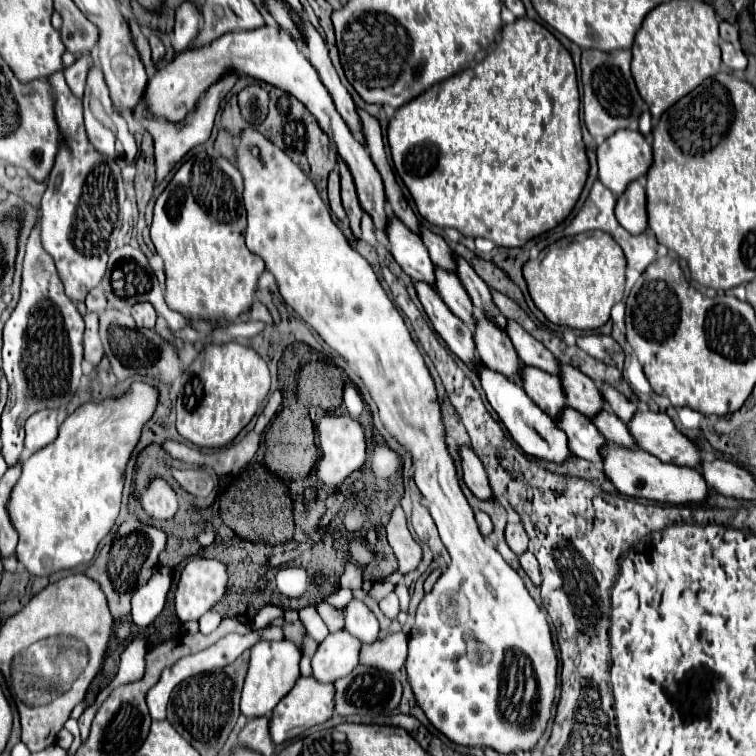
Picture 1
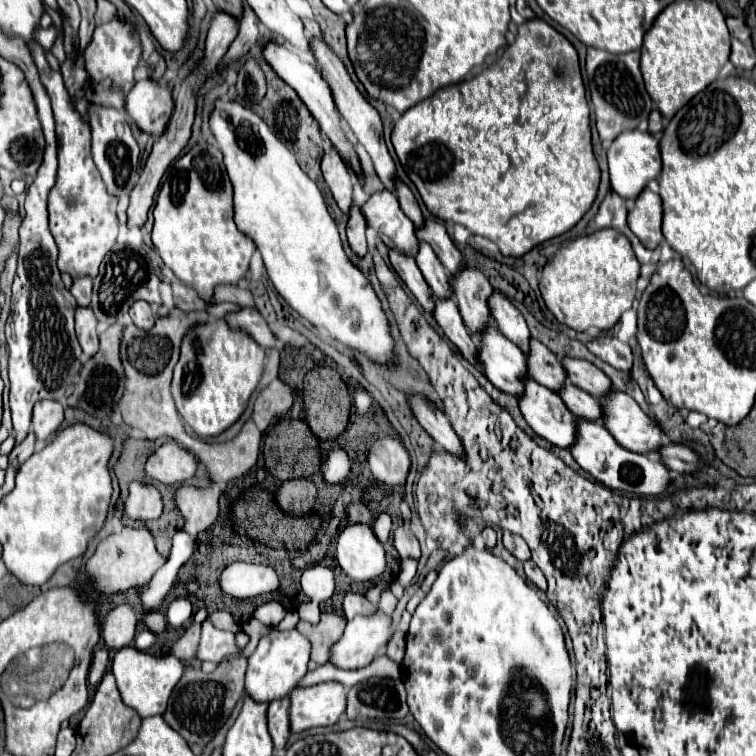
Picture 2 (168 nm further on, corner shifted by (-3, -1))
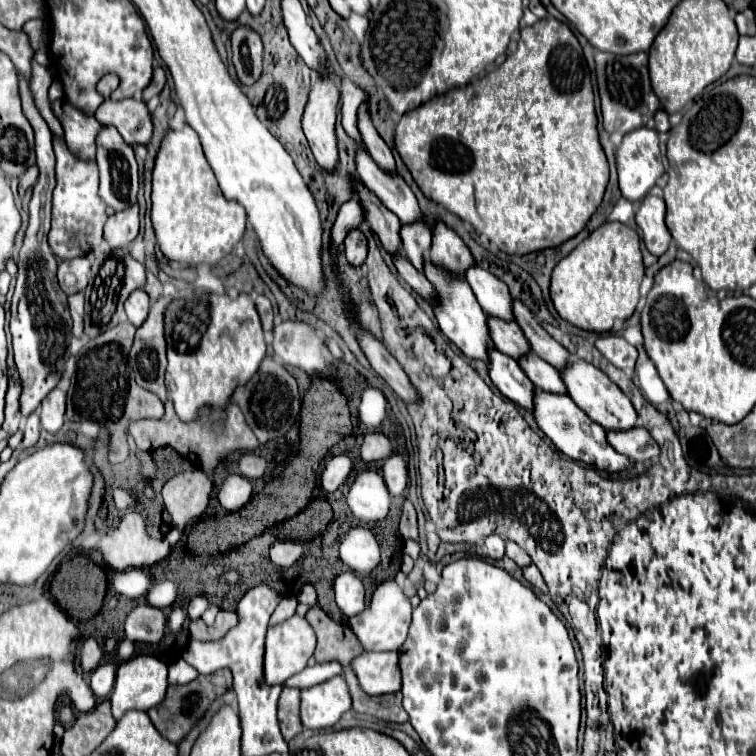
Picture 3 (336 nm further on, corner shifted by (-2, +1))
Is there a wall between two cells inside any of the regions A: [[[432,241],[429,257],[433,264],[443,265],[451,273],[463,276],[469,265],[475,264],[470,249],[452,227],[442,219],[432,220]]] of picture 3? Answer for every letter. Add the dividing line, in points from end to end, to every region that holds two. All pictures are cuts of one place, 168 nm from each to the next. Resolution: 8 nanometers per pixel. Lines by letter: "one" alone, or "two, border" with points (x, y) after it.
A: one

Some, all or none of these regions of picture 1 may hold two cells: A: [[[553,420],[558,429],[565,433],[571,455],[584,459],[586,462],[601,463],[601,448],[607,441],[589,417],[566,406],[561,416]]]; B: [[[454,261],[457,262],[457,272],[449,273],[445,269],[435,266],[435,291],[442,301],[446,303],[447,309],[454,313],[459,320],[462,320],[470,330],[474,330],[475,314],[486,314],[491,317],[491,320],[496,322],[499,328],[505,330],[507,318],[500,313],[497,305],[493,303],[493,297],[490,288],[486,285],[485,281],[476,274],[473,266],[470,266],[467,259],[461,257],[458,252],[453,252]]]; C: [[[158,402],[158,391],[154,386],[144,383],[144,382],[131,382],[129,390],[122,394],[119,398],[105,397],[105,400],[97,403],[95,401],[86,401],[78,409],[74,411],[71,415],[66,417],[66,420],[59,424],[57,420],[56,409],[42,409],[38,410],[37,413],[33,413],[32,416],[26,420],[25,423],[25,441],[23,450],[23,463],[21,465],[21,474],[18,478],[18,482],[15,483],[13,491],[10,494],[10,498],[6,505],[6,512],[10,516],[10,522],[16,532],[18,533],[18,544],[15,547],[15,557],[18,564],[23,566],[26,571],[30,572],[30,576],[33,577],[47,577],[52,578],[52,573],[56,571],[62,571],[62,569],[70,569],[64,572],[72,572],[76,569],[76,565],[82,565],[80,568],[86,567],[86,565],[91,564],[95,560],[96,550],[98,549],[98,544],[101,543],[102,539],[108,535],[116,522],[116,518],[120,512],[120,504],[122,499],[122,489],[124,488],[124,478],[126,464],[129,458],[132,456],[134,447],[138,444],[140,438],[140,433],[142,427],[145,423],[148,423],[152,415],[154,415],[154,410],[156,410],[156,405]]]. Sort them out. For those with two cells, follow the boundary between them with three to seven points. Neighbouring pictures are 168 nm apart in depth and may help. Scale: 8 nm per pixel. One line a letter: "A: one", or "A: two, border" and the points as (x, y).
A: one
B: two, border (455, 273), (467, 293), (472, 310), (475, 313)
C: two, border (59, 424), (57, 434), (48, 444), (24, 457)

